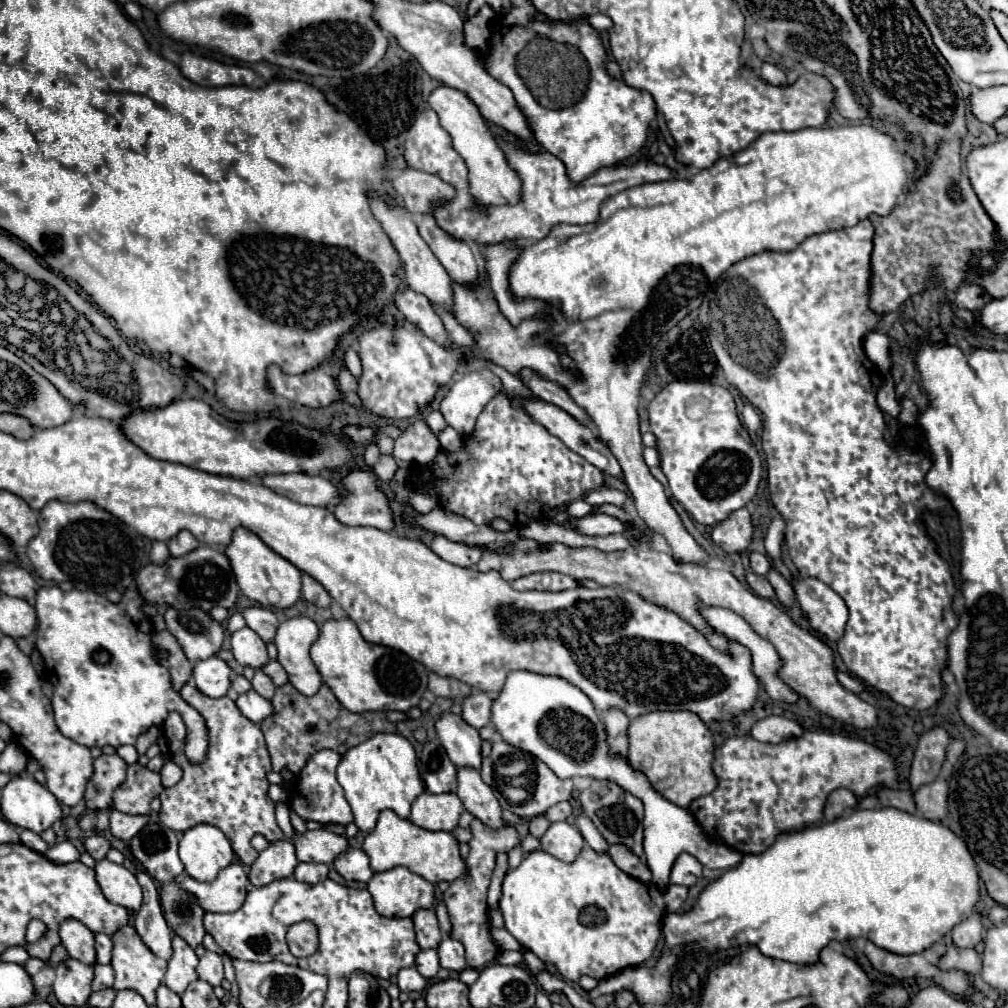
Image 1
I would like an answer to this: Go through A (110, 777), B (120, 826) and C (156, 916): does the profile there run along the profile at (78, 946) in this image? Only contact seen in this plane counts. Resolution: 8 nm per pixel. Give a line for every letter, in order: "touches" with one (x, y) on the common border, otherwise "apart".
A: apart
B: apart
C: apart

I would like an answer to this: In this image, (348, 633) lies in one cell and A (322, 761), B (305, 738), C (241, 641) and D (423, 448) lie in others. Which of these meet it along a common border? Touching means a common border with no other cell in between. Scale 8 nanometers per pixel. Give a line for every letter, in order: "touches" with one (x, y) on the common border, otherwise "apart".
A: apart
B: touches (345, 707)
C: apart
D: apart

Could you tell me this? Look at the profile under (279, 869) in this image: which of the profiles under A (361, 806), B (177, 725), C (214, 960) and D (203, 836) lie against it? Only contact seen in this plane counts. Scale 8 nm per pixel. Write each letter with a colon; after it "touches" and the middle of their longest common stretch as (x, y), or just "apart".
A: apart
B: touches (253, 860)
C: apart
D: apart

